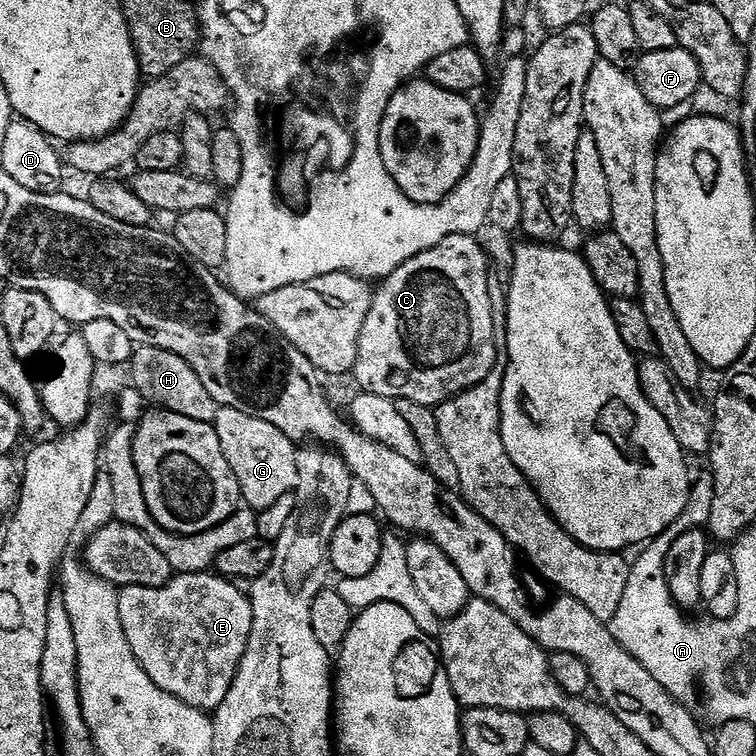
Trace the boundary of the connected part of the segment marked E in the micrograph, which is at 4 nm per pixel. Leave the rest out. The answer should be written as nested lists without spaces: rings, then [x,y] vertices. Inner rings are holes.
[[[185,572],[173,575],[161,588],[133,584],[121,587],[116,598],[116,612],[122,618],[126,642],[130,642],[130,650],[134,650],[134,658],[138,658],[142,670],[150,674],[150,682],[166,690],[166,694],[174,694],[174,698],[186,702],[186,706],[215,713],[226,694],[230,694],[230,686],[248,649],[252,629],[251,599],[239,592],[233,581],[219,574]]]

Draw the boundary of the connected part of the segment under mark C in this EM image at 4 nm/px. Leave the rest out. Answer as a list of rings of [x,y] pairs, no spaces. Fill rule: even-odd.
[[[454,234],[438,246],[410,258],[375,289],[370,314],[362,326],[354,377],[363,391],[387,400],[409,400],[435,409],[451,396],[478,386],[498,362],[498,325],[490,310],[488,256],[476,236]]]

